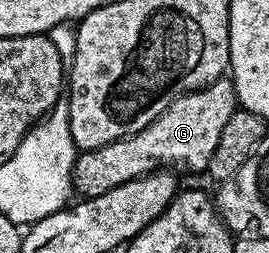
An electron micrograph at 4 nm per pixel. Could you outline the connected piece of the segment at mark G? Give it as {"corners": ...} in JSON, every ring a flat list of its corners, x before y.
{"corners":[[221,78,196,92,186,92,170,106,150,126,146,126,138,134,127,136,124,140,115,140,101,148,90,148,81,151,76,157,76,165,72,167,72,187,80,198,106,194,106,190,114,190,114,186,122,186,122,182,130,182,139,176,151,176,152,173,176,168,189,168,192,172,203,173,208,167,210,158,214,158,214,150,218,150,218,138,222,138,222,130,226,130,226,122,230,122,233,112,237,111,236,91,231,79]]}

